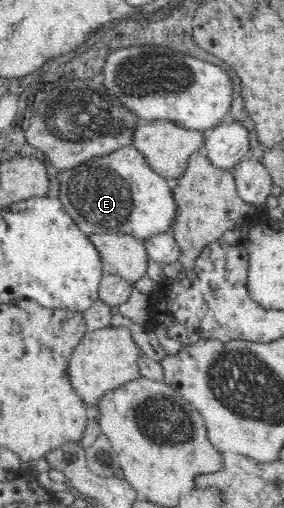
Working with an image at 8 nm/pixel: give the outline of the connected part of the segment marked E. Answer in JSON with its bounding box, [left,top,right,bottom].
[57,157,134,236]

